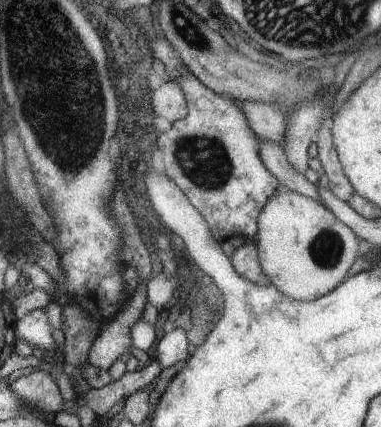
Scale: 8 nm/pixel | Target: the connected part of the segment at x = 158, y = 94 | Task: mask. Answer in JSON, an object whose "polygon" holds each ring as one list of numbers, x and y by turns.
{"polygon":[[176,81,164,82,152,91,152,107,155,117,160,116,169,122,184,119,189,112,185,93]]}

